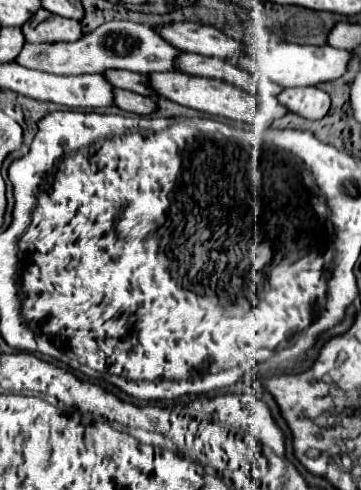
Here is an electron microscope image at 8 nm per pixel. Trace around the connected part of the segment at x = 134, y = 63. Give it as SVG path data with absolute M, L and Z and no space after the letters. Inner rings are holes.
M110 21L100 25L98 29L94 29L92 33L84 33L78 41L70 41L70 43L24 43L20 55L16 57L16 63L28 69L38 69L38 71L46 71L46 73L54 73L54 75L80 75L80 73L104 73L106 69L128 69L128 71L136 71L136 73L156 73L156 71L174 71L174 59L180 51L172 45L168 45L166 41L162 41L162 37L158 37L158 33L150 27L150 25L140 25L140 23L132 23L132 21ZM44 51L46 59L38 61L38 53Z

